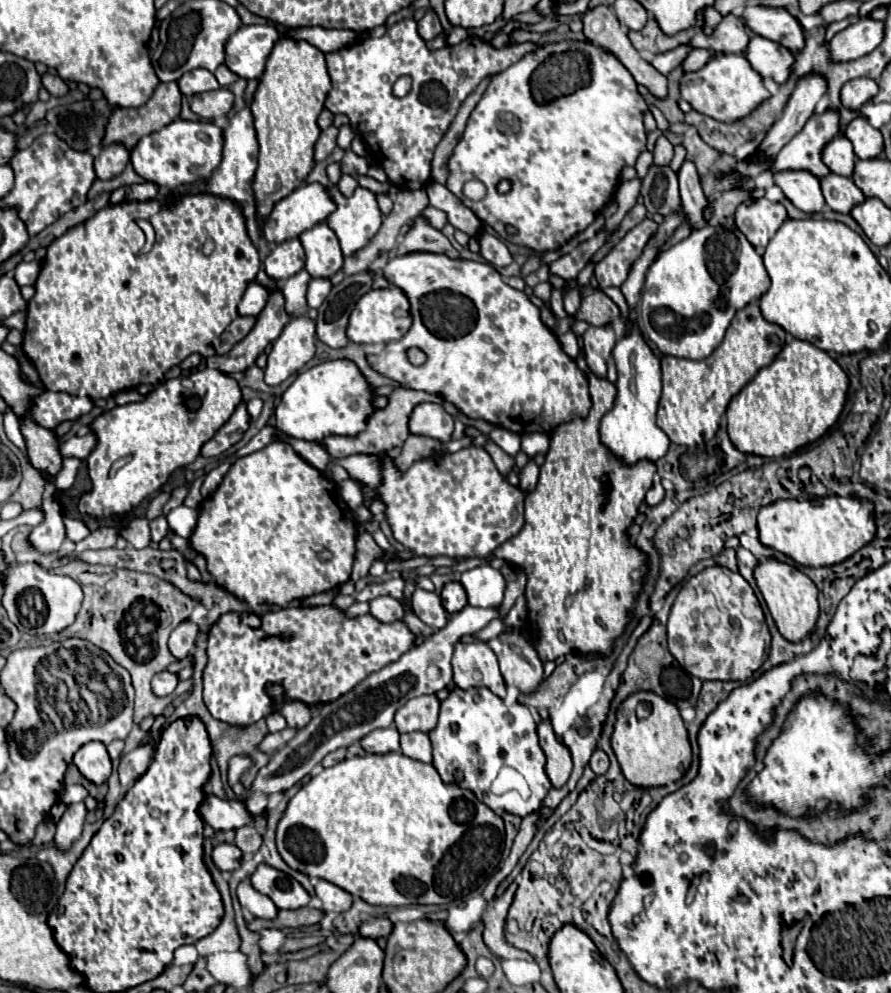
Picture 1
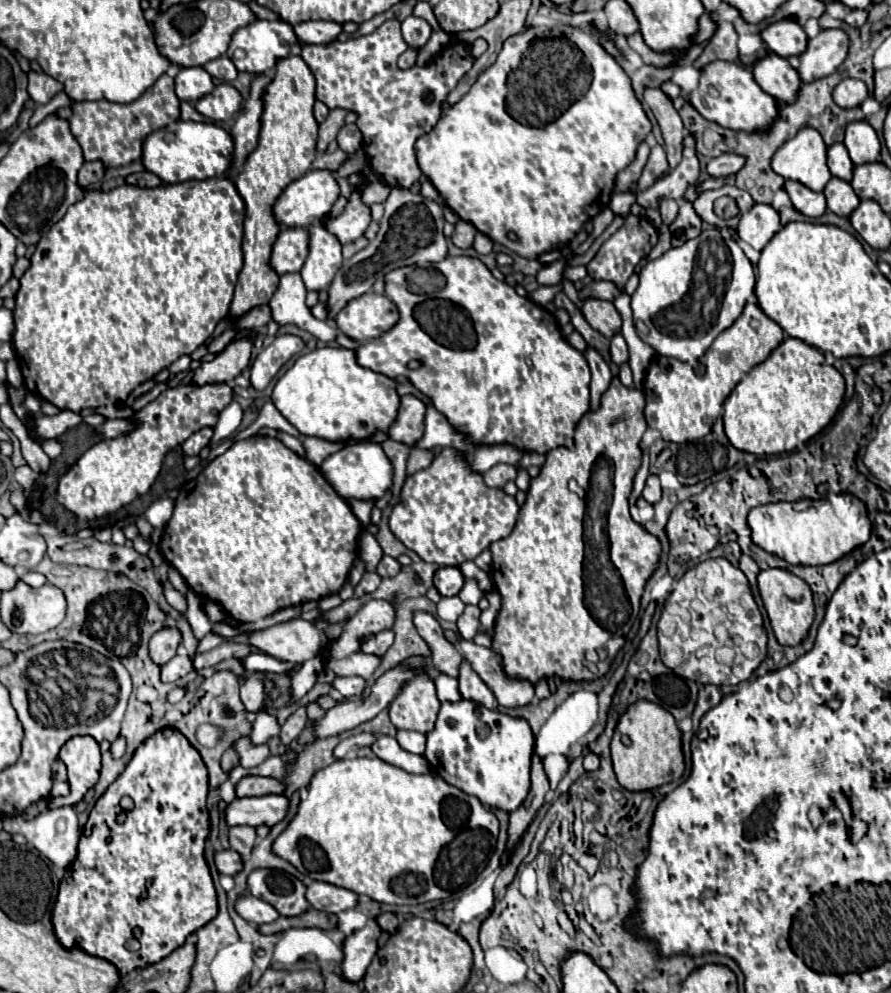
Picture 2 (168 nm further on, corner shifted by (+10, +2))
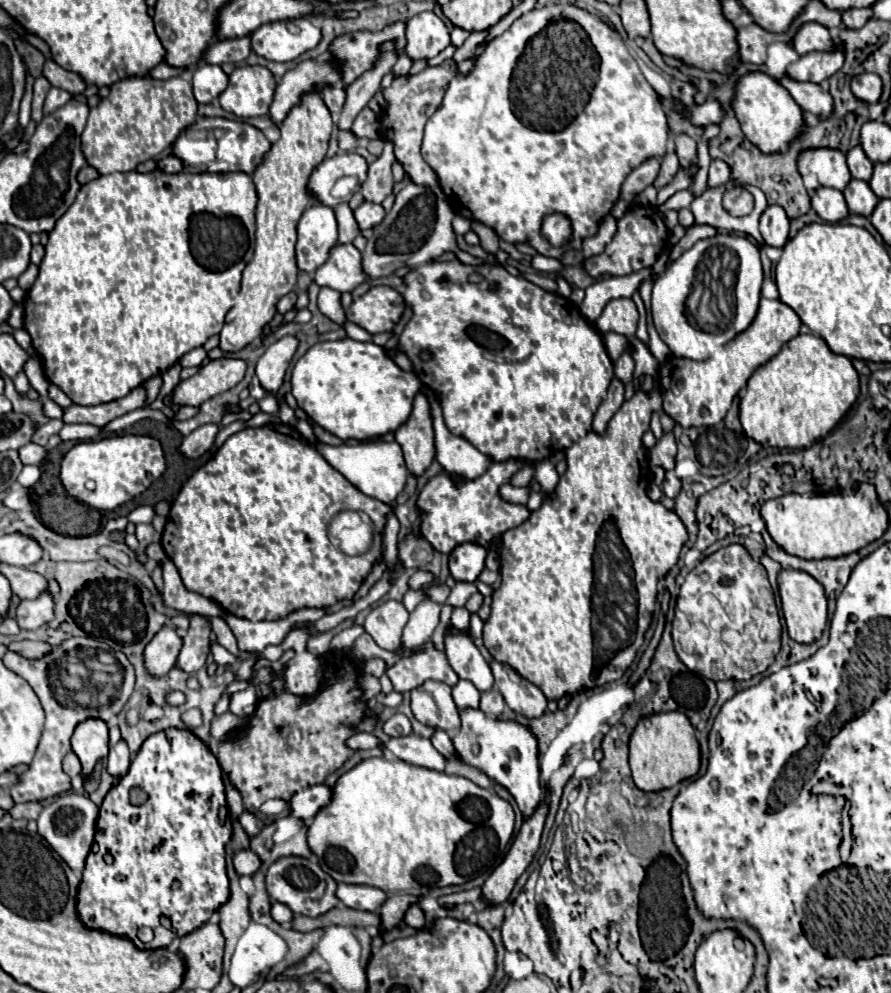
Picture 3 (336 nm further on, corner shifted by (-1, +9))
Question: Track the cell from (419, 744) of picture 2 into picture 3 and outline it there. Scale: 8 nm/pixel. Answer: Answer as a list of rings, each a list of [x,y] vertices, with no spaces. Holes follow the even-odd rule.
[[[436,730],[436,732],[434,732],[434,736],[432,736],[432,744],[434,744],[434,748],[436,748],[444,758],[452,758],[452,756],[456,756],[454,744],[452,744],[450,736],[448,736],[444,730]]]

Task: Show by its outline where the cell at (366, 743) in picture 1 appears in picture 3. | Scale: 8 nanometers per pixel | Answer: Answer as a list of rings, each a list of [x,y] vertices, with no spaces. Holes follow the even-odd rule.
[[[418,734],[390,738],[384,746],[396,758],[400,758],[408,764],[414,764],[414,766],[422,766],[422,768],[438,770],[438,772],[442,772],[446,766],[446,758],[432,746],[432,742],[428,738],[422,738]]]

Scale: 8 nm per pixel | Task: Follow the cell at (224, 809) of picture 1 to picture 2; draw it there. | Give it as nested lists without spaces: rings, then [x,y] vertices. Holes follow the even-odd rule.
[[[261,795],[261,797],[235,797],[225,809],[225,821],[229,827],[235,825],[275,825],[287,813],[287,797],[283,795]]]

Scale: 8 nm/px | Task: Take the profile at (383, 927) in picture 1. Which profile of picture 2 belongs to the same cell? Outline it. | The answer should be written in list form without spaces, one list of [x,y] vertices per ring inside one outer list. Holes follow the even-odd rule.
[[[381,913],[381,915],[377,915],[375,921],[387,933],[393,933],[397,929],[397,917],[393,913]]]

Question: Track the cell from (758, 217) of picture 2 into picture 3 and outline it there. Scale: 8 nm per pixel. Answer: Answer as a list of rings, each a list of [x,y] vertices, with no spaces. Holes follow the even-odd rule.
[[[768,206],[760,216],[760,234],[768,246],[782,248],[788,242],[790,220],[782,208]]]

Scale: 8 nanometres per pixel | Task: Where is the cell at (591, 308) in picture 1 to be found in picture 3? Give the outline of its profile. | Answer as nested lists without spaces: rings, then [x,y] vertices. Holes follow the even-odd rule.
[[[630,298],[610,300],[596,320],[596,328],[600,332],[618,332],[622,336],[634,336],[638,326],[638,310]]]

